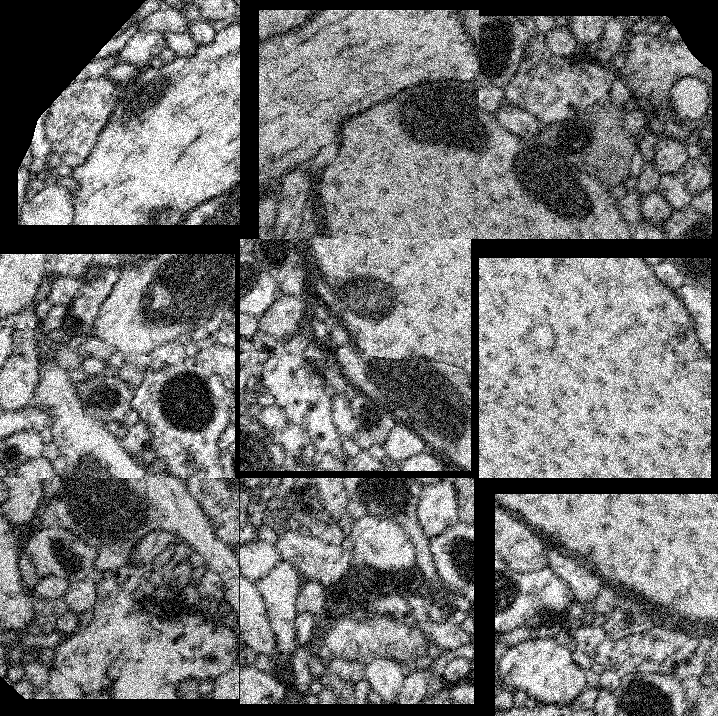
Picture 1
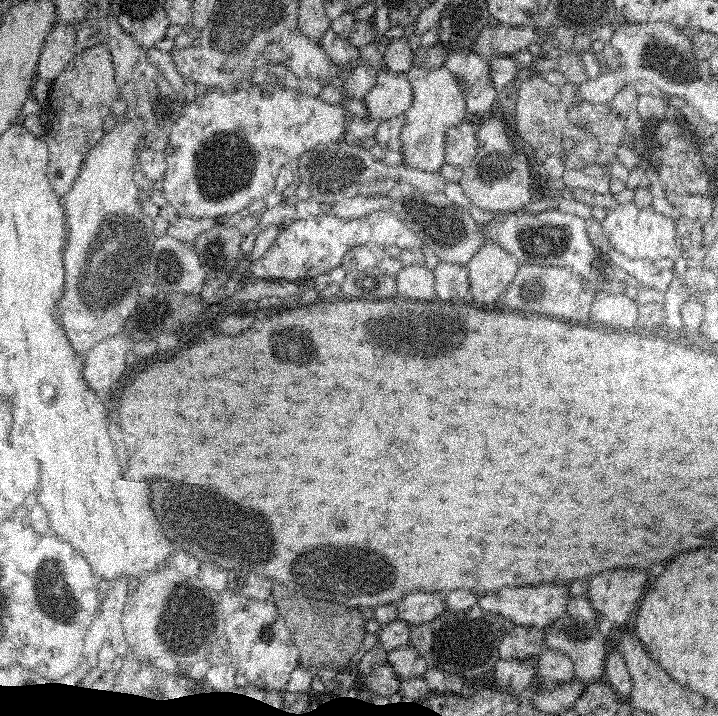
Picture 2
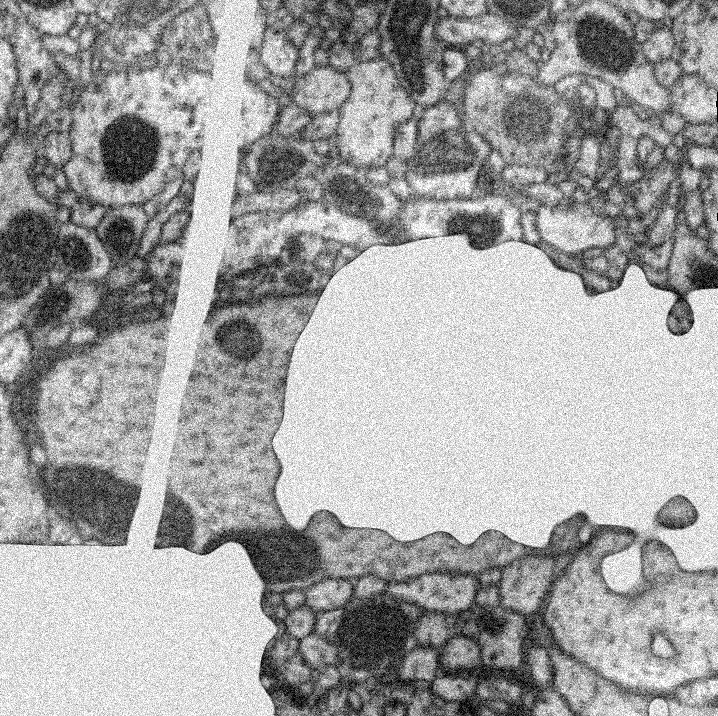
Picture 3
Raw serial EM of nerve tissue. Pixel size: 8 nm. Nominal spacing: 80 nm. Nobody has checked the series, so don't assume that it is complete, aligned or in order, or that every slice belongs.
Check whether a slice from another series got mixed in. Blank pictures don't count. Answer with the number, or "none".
none

